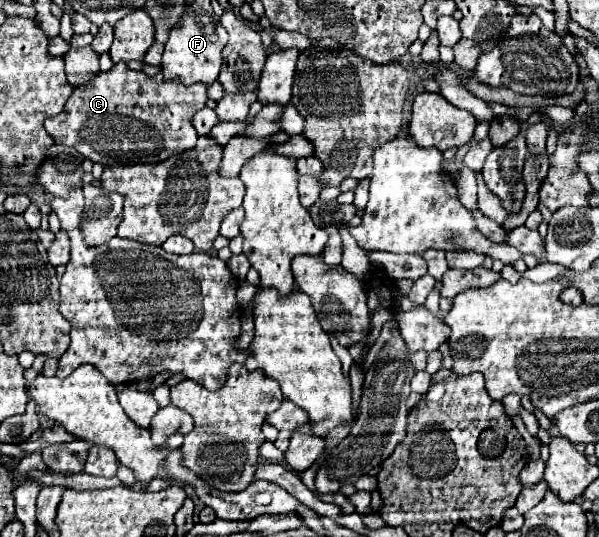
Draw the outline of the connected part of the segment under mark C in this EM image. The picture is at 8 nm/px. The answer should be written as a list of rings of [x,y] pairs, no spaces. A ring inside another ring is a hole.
[[[119,62],[109,72],[99,72],[87,84],[77,86],[67,100],[63,112],[45,120],[45,130],[57,144],[73,146],[81,156],[89,158],[91,162],[157,164],[173,154],[195,148],[199,134],[191,126],[191,118],[197,110],[205,108],[205,102],[205,84],[183,86],[179,80],[165,82],[161,72],[155,76],[147,76],[141,70],[129,70],[123,62]],[[159,136],[165,140],[161,142],[165,148],[159,148],[155,144]]]

